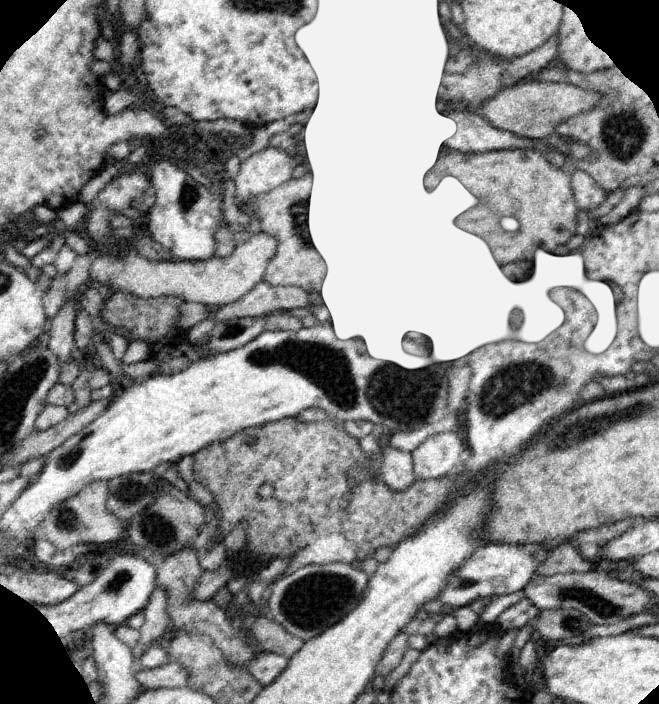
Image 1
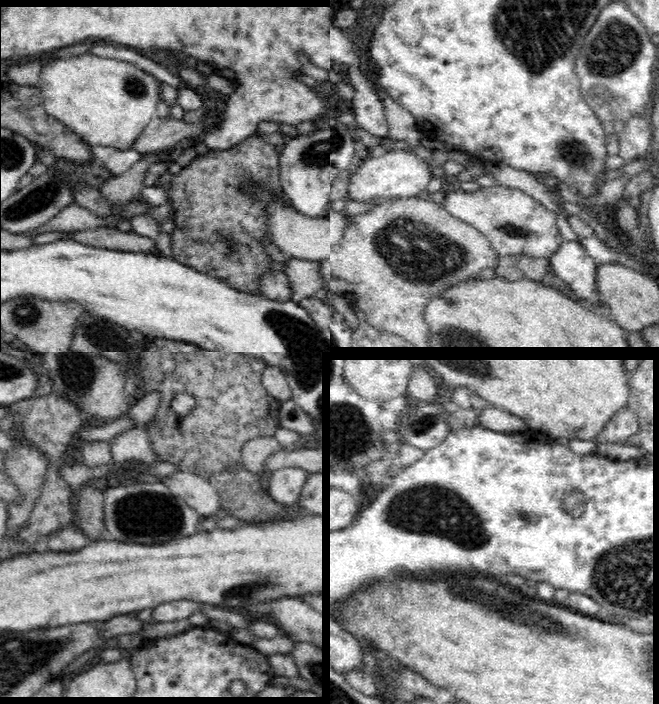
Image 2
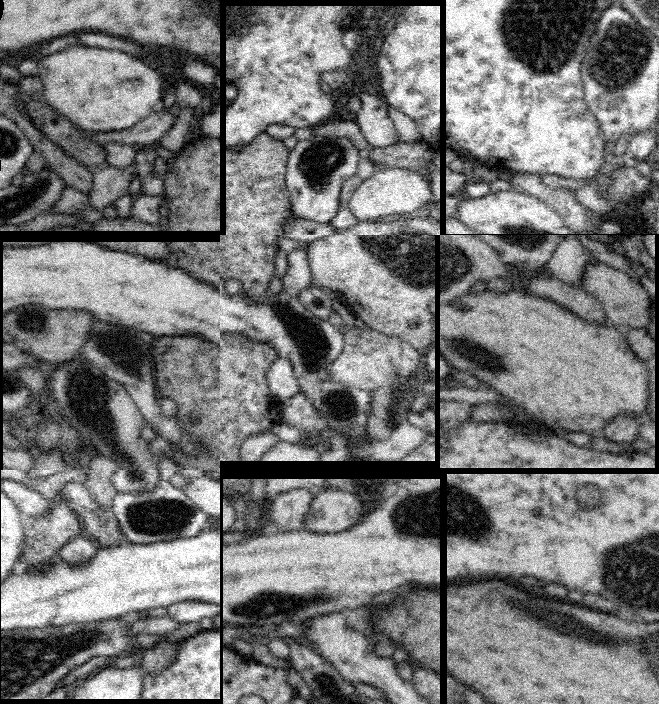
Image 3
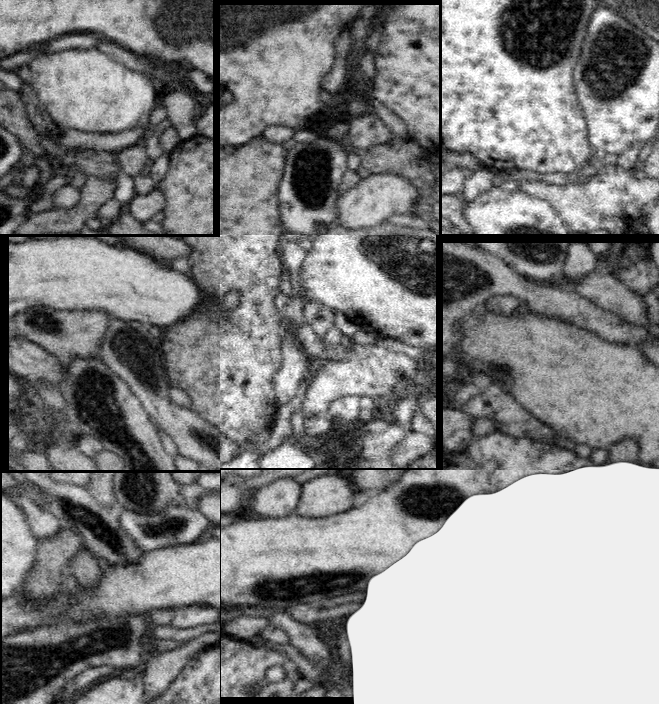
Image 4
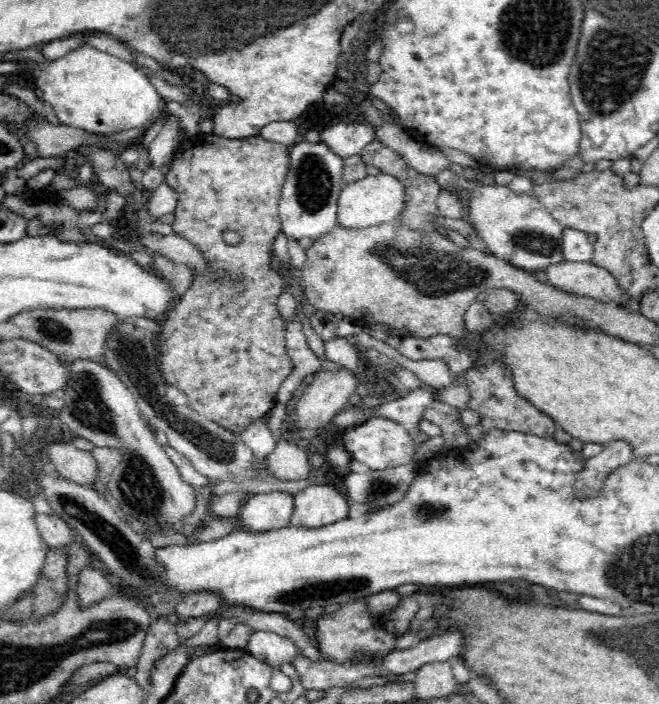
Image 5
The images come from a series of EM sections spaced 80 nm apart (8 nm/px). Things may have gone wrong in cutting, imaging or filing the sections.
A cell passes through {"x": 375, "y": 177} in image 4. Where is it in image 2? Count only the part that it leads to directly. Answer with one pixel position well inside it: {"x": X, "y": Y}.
{"x": 398, "y": 173}

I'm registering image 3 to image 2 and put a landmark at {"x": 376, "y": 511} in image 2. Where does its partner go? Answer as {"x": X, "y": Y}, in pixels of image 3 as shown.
{"x": 385, "y": 513}

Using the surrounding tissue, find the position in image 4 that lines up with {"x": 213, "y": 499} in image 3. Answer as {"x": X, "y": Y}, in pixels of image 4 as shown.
{"x": 214, "y": 508}

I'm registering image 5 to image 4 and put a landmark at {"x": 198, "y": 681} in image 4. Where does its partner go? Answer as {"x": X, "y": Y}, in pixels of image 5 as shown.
{"x": 197, "y": 678}

